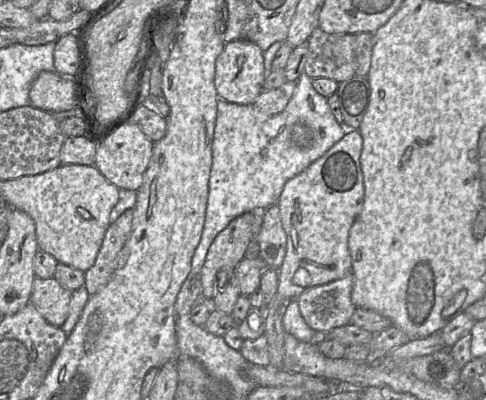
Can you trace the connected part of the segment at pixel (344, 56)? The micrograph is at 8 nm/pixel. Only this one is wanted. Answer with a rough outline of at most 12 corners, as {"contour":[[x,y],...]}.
{"contour":[[317,27],[305,73],[341,83],[356,75],[356,34]]}

